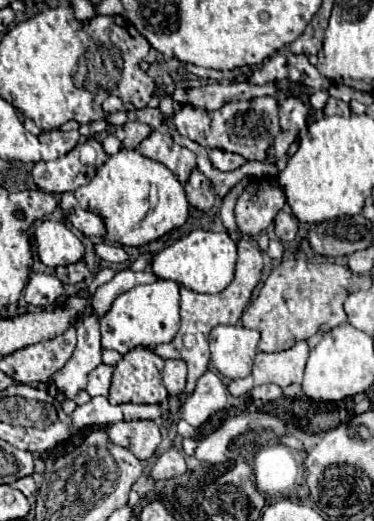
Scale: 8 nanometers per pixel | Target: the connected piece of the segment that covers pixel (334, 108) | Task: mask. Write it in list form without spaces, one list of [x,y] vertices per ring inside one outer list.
[[[329,98],[325,110],[323,110],[327,116],[333,116],[333,114],[339,114],[339,116],[349,116],[349,106],[343,102],[343,100],[335,100],[335,98]]]

